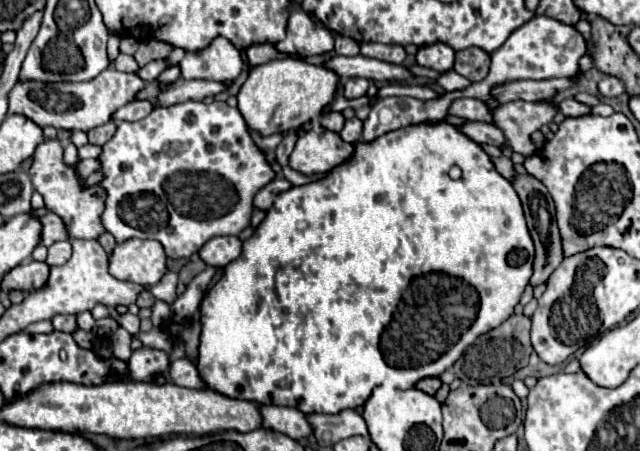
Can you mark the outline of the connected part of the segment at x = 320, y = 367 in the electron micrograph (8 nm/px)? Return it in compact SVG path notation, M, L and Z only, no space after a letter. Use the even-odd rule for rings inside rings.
M416 124L408 128L400 128L394 132L388 132L380 138L376 138L370 144L356 142L356 152L350 160L336 166L328 172L326 178L306 184L306 186L292 186L288 192L282 192L274 206L268 210L262 224L256 228L256 234L252 234L242 248L242 254L232 260L226 268L222 278L210 288L206 298L200 304L200 322L202 322L202 336L200 336L200 356L198 356L198 372L202 380L216 392L228 396L228 398L242 398L258 404L274 404L274 406L292 406L302 410L304 414L322 412L322 414L338 414L346 408L358 408L364 406L364 402L370 398L370 392L380 384L391 384L392 388L412 388L418 380L428 376L440 376L446 368L450 368L465 349L472 345L478 337L500 326L506 318L512 316L514 306L520 302L520 296L524 288L530 282L534 264L534 244L532 236L528 232L524 212L520 198L516 196L516 190L512 188L510 180L500 176L490 162L490 156L468 136L458 132L456 126L450 124ZM452 166L462 168L460 180L450 180L448 170ZM512 250L526 250L528 254L518 254L516 264L508 264L508 254ZM420 272L448 272L452 276L460 276L468 284L472 284L480 296L480 312L476 320L466 328L466 332L432 332L430 340L414 340L418 348L414 348L416 356L406 356L406 362L398 364L398 368L384 364L384 356L380 352L380 336L384 328L388 326L388 320L392 320L392 308L402 300L404 290L408 288L408 280L412 276L420 276Z

